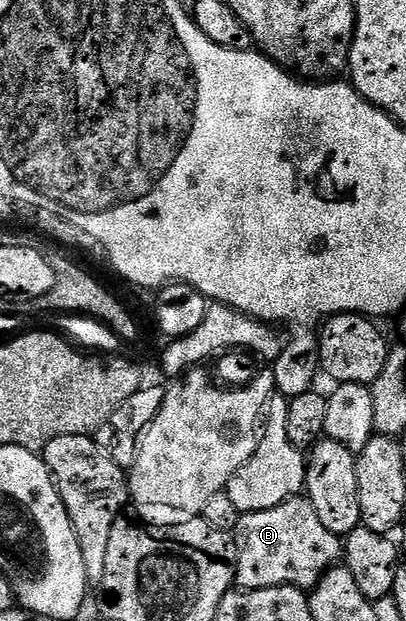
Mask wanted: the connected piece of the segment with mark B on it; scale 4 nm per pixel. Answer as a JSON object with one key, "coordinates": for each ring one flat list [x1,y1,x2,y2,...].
{"coordinates":[[306,497,288,499,282,505,274,505,274,509,262,509,258,513,241,514,235,529,236,537,236,581,237,588,253,591,254,589,270,589,271,587,299,587,311,589,320,583,325,571,337,566,342,559,341,536,330,533,318,513,314,513,314,505]]}

